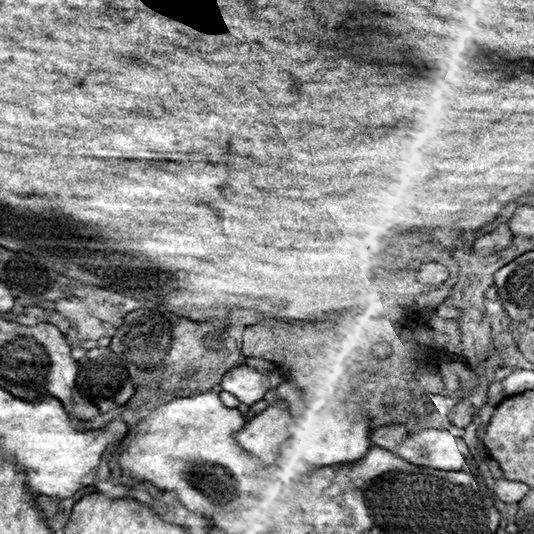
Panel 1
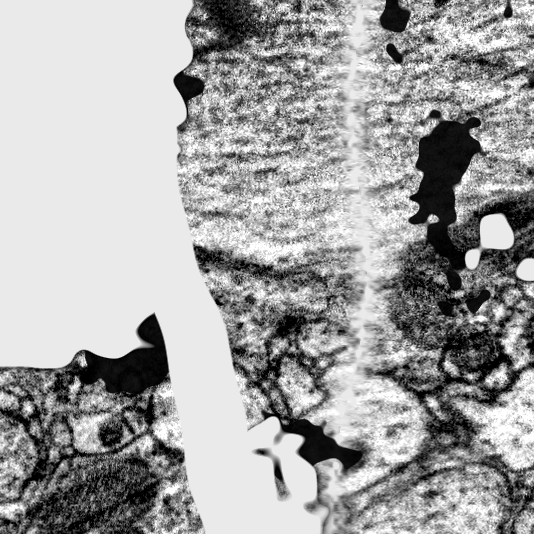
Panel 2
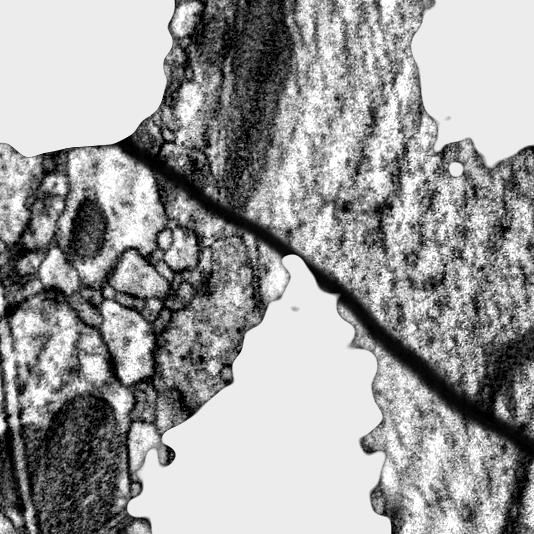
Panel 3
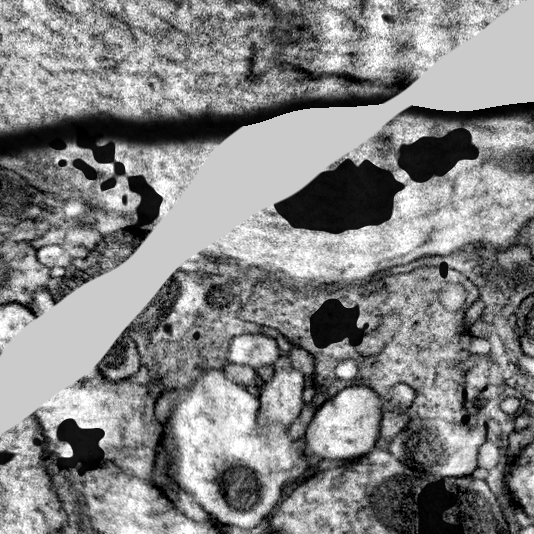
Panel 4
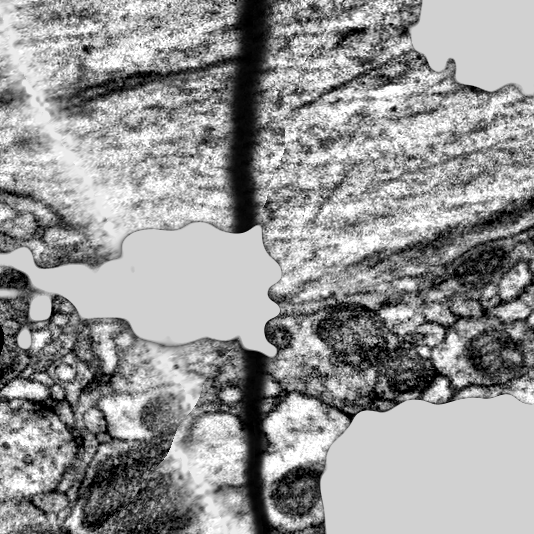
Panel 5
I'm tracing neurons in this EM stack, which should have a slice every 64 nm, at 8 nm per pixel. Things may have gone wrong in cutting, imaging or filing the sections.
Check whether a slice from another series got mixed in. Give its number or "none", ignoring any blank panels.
none

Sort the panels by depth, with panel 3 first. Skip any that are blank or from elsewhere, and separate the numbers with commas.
3, 1, 2, 5, 4

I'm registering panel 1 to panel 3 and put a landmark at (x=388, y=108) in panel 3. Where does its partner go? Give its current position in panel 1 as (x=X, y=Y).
(x=138, y=125)

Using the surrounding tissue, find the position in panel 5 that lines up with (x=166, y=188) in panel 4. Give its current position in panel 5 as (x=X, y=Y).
(x=308, y=270)

